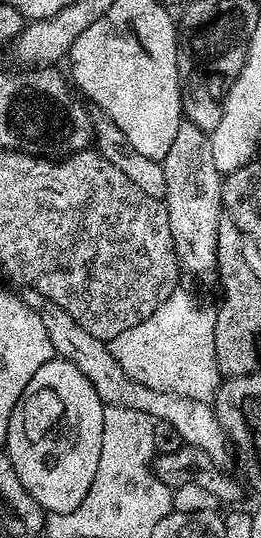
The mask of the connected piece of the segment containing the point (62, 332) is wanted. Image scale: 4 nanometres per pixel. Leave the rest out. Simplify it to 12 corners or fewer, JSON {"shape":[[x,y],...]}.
{"shape":[[40,292],[54,354],[88,376],[102,403],[180,432],[221,470],[236,454],[210,402],[132,380],[109,345]]}

